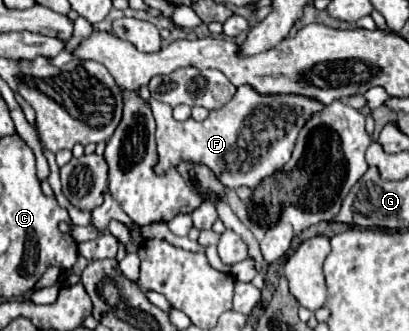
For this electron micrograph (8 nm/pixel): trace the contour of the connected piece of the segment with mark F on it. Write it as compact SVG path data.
M249 85L237 87L235 97L221 109L209 111L205 121L175 121L167 103L151 99L151 111L157 123L157 165L155 173L165 175L169 169L177 169L179 163L207 165L227 189L239 189L247 185L255 189L265 177L281 171L291 159L295 141L303 125L325 105L313 97L301 95L261 95Z

